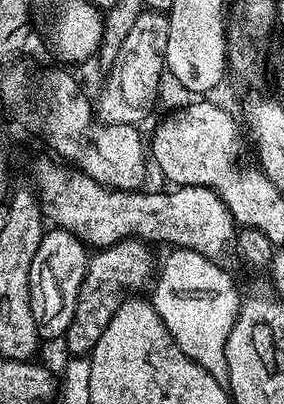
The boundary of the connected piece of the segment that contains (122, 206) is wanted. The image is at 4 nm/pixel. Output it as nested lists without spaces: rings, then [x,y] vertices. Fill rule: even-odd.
[[[82,174],[73,175],[72,178],[74,183],[71,189],[58,200],[47,196],[41,199],[42,214],[53,227],[70,230],[80,241],[93,249],[101,250],[126,238],[139,238],[147,242],[166,242],[166,245],[177,249],[190,249],[204,257],[218,258],[231,240],[233,243],[235,239],[236,223],[231,212],[217,193],[208,187],[181,186],[170,190],[174,192],[113,191]],[[81,190],[92,191],[83,198],[79,194]]]

